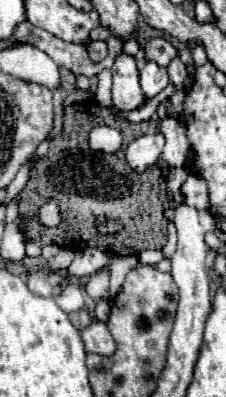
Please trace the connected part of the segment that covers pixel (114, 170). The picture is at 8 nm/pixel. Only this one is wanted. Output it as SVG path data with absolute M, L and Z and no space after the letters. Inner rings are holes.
M75 103L65 107L63 115L63 131L53 139L49 153L41 157L33 171L29 185L23 189L23 199L19 203L21 213L31 213L31 229L27 229L27 241L37 245L43 243L57 243L65 249L77 251L77 243L87 247L97 247L107 251L109 255L131 255L143 249L163 249L167 243L167 219L163 217L163 201L165 201L165 179L161 167L149 167L143 173L133 171L127 165L125 149L129 141L137 139L139 135L147 135L149 121L143 123L129 123L127 119L121 121L123 129L123 147L113 155L99 155L89 149L87 135L95 125L109 125L119 127L119 119L113 119L111 107L101 107L99 103ZM55 201L59 205L61 217L67 223L59 223L57 227L45 227L41 221L37 223L37 211L41 205ZM105 215L111 219L121 219L125 229L119 235L105 237L99 235L95 229L95 217Z

